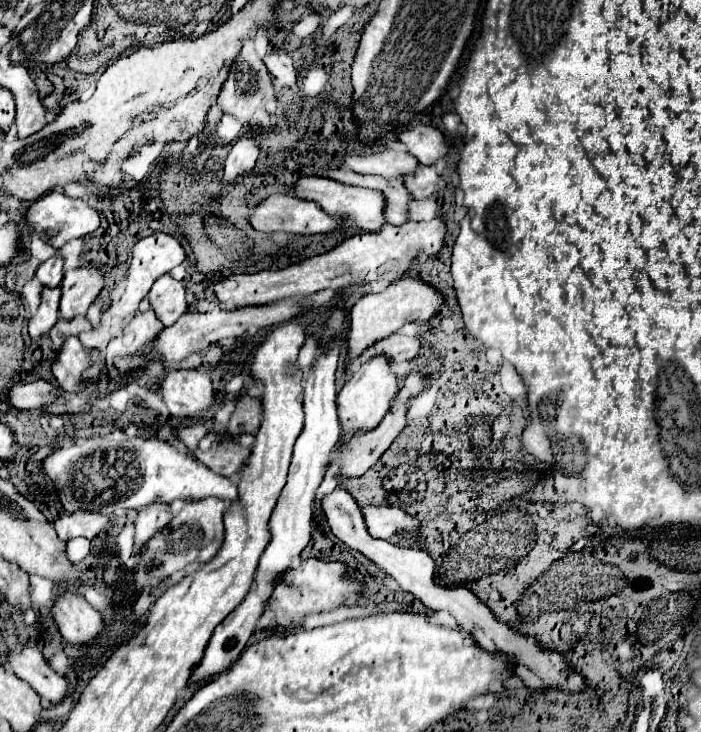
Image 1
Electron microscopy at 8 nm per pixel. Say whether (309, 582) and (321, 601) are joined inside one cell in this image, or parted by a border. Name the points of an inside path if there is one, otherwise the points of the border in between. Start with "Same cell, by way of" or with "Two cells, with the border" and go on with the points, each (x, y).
Same cell, by way of (321, 590)

